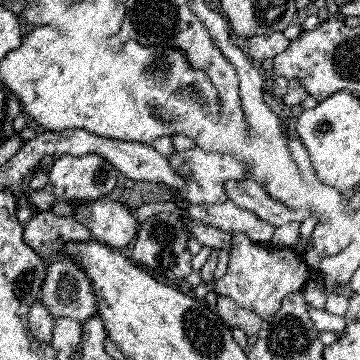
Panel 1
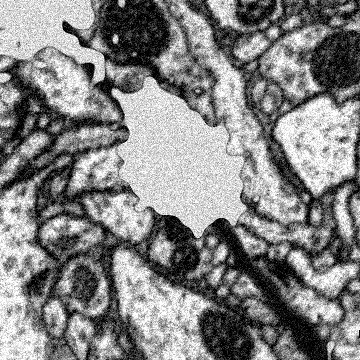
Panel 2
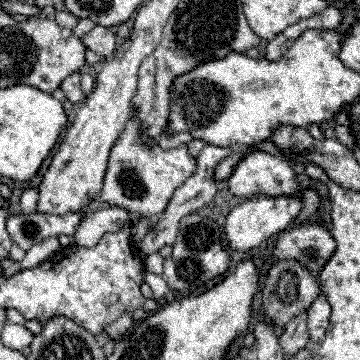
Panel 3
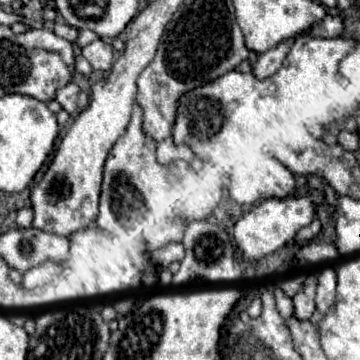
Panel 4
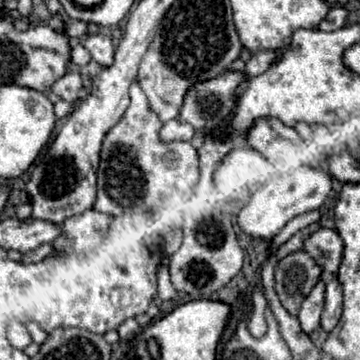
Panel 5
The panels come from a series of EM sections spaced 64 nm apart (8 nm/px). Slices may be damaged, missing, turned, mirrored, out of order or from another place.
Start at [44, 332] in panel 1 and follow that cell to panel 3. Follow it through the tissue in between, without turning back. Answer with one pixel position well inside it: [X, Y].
[318, 315]

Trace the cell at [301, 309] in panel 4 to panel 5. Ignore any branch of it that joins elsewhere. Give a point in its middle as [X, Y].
[310, 315]

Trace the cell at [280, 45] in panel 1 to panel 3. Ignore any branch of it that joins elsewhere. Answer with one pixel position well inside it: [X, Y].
[100, 40]

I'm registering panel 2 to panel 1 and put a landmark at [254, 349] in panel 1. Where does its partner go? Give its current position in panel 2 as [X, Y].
[282, 341]

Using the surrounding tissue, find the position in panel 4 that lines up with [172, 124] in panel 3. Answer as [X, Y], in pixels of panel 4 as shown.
[168, 142]

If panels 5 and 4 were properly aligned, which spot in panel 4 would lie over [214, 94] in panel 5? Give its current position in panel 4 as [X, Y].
[216, 106]

